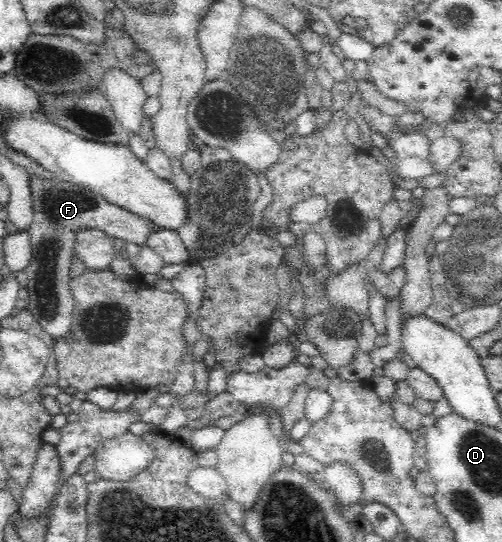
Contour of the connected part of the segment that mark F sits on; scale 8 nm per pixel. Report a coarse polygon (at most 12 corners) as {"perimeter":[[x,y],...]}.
{"perimeter":[[28,175],[27,310],[72,343],[74,237],[140,247],[156,226],[57,178]]}

